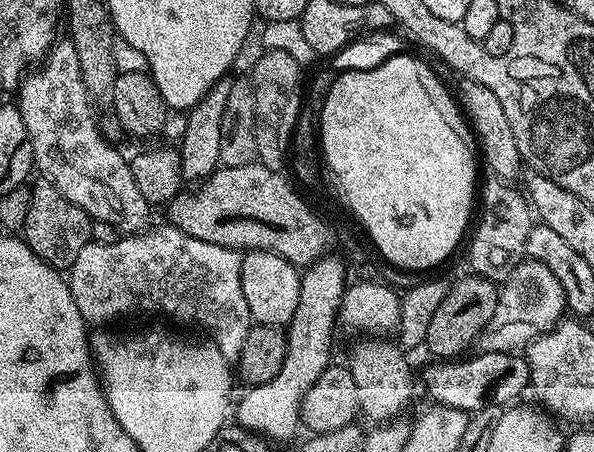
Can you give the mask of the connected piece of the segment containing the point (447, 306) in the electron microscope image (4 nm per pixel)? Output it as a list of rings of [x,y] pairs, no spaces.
[[[467,275],[449,284],[446,299],[442,299],[438,311],[430,319],[430,328],[426,331],[423,343],[425,350],[429,349],[436,359],[456,359],[467,354],[471,345],[477,344],[482,330],[490,323],[494,315],[498,289],[487,277]]]

